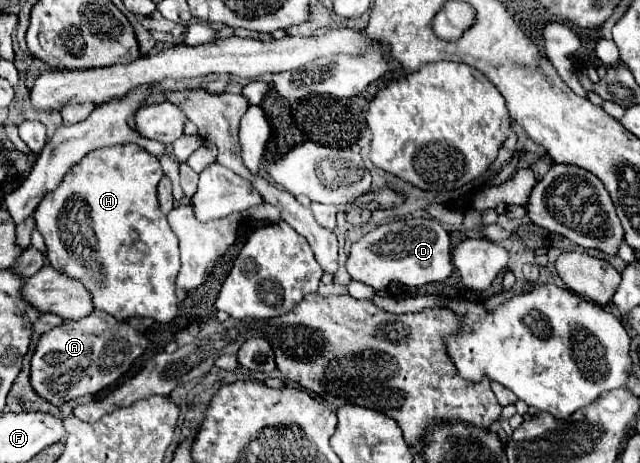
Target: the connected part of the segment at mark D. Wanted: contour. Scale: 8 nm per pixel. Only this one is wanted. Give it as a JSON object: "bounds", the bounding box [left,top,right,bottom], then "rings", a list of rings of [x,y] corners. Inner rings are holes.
{"bounds":[347,219,451,291],"rings":[[[399,219],[379,225],[355,241],[349,249],[347,271],[353,281],[365,283],[377,291],[389,283],[421,287],[445,281],[451,275],[451,241],[447,231],[433,219]]]}

